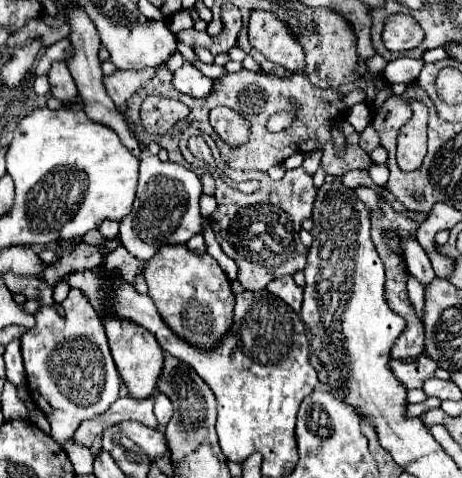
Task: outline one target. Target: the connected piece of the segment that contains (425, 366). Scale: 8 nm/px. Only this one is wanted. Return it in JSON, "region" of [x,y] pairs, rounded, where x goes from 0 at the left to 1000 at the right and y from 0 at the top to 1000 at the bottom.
{"region":[[[909,741],[900,749],[883,753],[848,753],[844,757],[853,787],[879,808],[879,812],[913,812],[918,795],[939,787],[939,774],[948,770],[944,753],[935,753],[922,741]]]}

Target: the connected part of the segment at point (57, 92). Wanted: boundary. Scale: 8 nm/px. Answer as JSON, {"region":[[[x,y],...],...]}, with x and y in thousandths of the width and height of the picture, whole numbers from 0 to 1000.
{"region":[[[117,130],[108,138],[104,167],[108,167],[108,188],[113,188],[117,205],[139,209],[139,213],[156,213],[165,205],[169,188],[165,188],[165,176],[139,130]]]}

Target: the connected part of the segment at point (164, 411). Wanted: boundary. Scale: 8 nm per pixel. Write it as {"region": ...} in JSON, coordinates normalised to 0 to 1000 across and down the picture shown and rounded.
{"region":[[[338,824],[333,866],[338,866],[338,874],[342,874],[342,883],[346,883],[351,891],[359,891],[359,887],[368,883],[377,858],[372,858],[372,841],[364,837],[364,828],[355,828],[355,824]]]}

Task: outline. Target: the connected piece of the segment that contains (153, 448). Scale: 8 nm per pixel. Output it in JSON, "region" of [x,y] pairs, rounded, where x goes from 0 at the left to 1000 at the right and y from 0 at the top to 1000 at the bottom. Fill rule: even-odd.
{"region":[[[264,883],[260,891],[268,891],[268,904],[294,925],[303,929],[303,937],[320,950],[320,958],[364,958],[368,962],[368,937],[359,925],[359,912],[342,900],[320,900],[316,891],[303,891],[294,883]]]}

